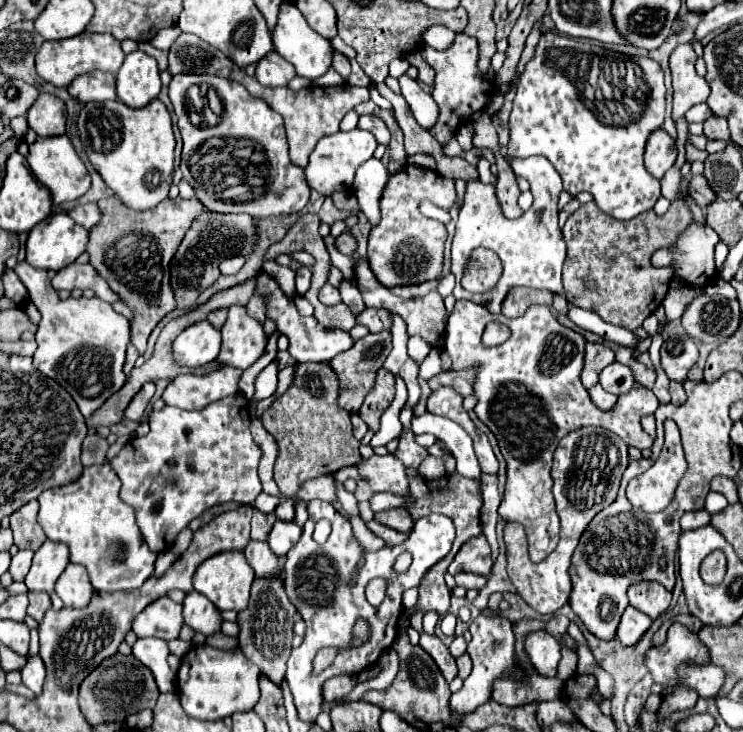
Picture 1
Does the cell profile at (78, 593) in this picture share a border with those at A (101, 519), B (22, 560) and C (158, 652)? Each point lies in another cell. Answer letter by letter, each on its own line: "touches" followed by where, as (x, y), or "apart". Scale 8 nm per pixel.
A: touches (87, 573)
B: apart
C: apart

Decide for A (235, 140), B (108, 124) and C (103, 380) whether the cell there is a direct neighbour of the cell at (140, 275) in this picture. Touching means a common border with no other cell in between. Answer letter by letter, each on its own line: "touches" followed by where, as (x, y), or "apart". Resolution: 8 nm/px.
A: touches (202, 203)
B: touches (134, 208)
C: touches (129, 331)

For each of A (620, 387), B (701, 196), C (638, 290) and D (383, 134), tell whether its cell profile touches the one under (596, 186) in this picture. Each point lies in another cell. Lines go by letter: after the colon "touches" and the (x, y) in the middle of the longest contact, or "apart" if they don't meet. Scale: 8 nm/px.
A: apart
B: apart
C: touches (618, 218)
D: apart

